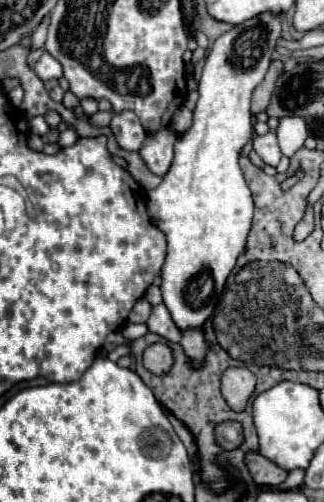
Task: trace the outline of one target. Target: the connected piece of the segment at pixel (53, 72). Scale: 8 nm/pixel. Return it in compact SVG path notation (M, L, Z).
M47 51L41 55L41 59L35 63L33 71L37 73L37 77L41 81L51 81L51 79L61 79L63 77L63 69L61 69L61 63L51 57Z

